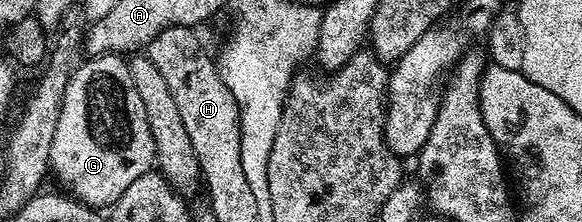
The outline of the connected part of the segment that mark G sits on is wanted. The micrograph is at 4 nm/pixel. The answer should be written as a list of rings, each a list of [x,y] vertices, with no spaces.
[[[117,54],[95,56],[73,69],[48,145],[48,167],[57,171],[58,178],[80,203],[90,206],[112,205],[135,179],[150,171],[155,160],[147,110],[143,110],[143,102],[139,102],[139,94],[135,94],[128,63],[120,58]]]

